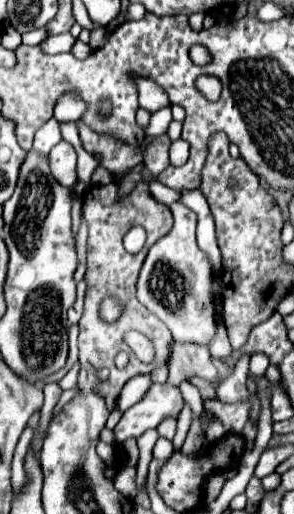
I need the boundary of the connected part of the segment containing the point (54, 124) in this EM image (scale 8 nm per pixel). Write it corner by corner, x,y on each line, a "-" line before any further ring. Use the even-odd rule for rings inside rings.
50,118
34,138
34,150
36,152
50,152
58,142
62,142
60,136
60,122
56,118

